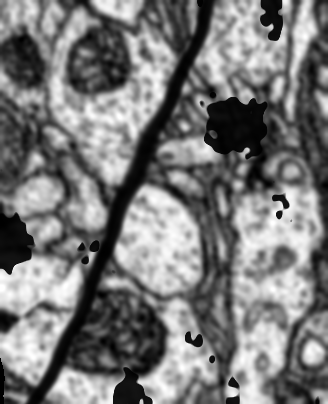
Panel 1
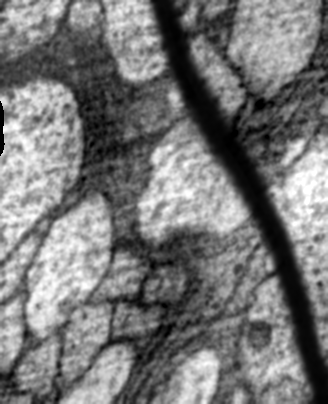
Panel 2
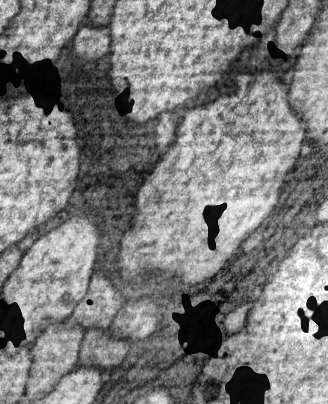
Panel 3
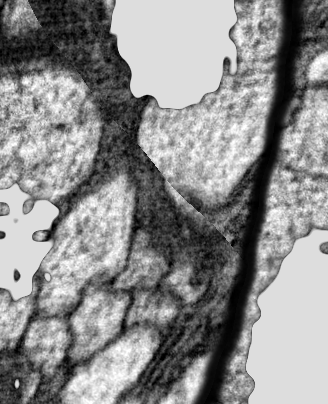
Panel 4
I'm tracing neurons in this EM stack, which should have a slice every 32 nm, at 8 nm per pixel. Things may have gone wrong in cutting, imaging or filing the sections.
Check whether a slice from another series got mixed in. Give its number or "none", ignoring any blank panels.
1

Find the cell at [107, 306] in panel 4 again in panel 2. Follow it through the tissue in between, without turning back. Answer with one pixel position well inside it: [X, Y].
[89, 329]

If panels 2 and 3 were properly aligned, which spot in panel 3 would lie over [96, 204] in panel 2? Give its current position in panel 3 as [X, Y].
[81, 234]

